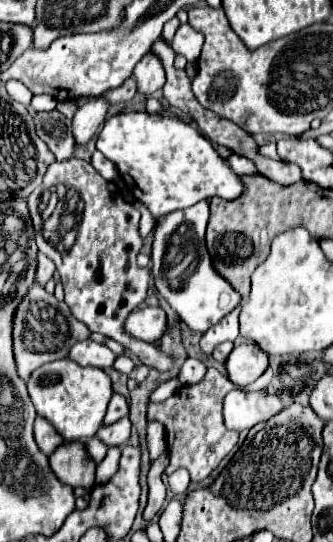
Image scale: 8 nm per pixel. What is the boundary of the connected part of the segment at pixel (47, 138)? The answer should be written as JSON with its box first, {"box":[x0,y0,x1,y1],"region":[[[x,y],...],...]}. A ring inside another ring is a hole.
{"box":[35,109,75,161],"region":[[[57,109],[35,113],[35,131],[41,141],[49,145],[55,153],[57,161],[65,161],[73,157],[75,139],[71,135],[71,121]]]}

